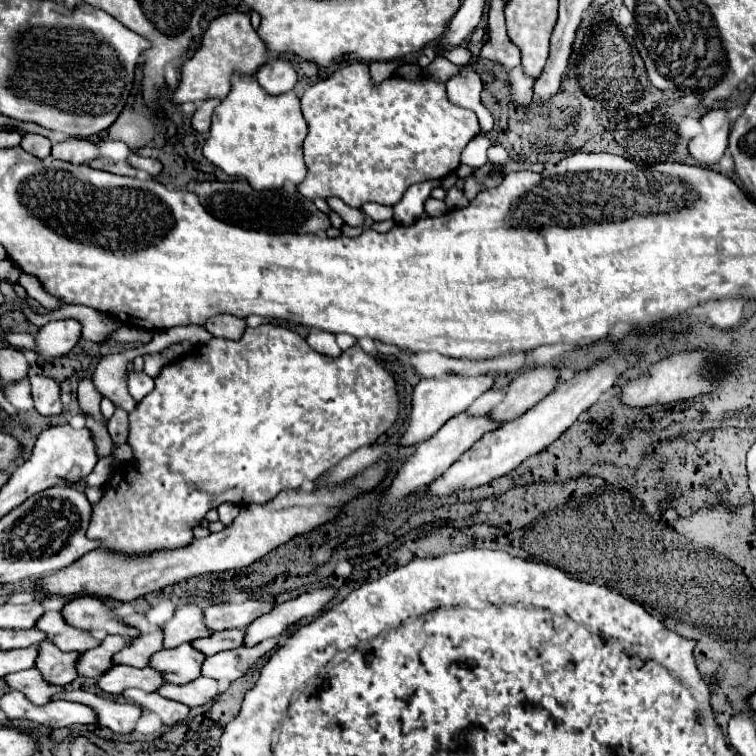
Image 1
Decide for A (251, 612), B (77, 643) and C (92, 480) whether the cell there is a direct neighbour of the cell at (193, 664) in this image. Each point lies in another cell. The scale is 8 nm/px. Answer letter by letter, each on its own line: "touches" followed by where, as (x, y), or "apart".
A: apart
B: apart
C: apart

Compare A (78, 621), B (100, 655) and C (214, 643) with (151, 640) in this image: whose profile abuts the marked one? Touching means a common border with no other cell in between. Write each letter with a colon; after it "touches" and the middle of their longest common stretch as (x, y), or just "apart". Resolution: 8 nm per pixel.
A: touches (133, 627)
B: touches (117, 651)
C: apart

